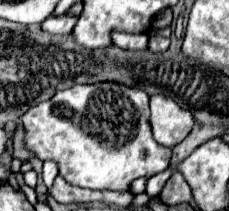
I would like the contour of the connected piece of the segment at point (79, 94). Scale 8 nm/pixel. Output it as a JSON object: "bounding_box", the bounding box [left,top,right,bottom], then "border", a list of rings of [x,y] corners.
{"bounding_box":[22,84,172,190],"border":[[[82,84],[70,90],[56,92],[50,100],[40,102],[22,116],[26,130],[26,148],[42,160],[54,160],[60,176],[80,188],[90,190],[130,190],[130,184],[140,176],[152,176],[168,168],[172,150],[160,146],[150,132],[148,94],[138,88],[122,88],[122,84]]]}

